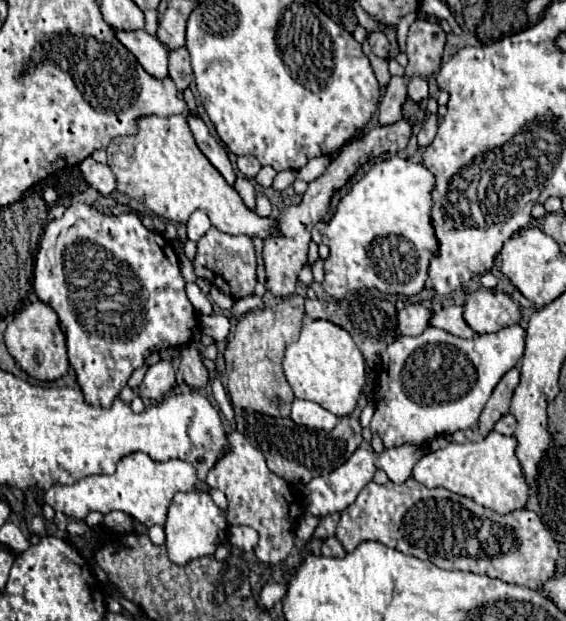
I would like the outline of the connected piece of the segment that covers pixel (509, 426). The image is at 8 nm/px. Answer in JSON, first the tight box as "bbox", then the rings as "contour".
{"bbox":[495,414,515,436],"contour":[[[505,414],[497,424],[495,424],[495,430],[499,434],[505,434],[505,436],[513,436],[515,432],[515,418],[511,414]]]}

